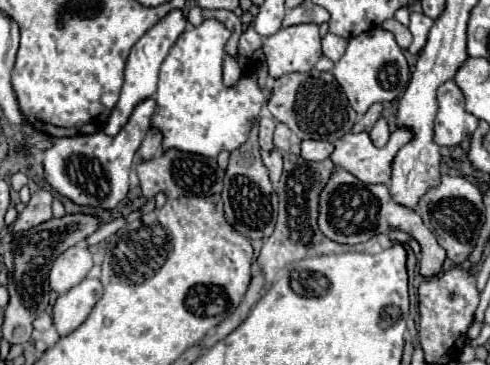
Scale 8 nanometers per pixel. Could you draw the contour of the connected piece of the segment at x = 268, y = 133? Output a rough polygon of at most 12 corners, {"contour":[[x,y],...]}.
{"contour":[[271,118],[259,122],[259,146],[273,150],[275,122]]}

